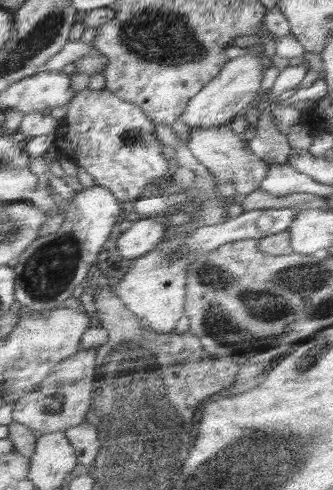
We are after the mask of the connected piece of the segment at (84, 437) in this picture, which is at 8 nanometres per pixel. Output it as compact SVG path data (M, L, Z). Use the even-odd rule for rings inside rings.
M83 421L82 424L67 429L65 434L71 440L72 446L75 447L76 459L80 464L80 469L87 468L96 459L96 455L100 451L100 440L96 427Z

